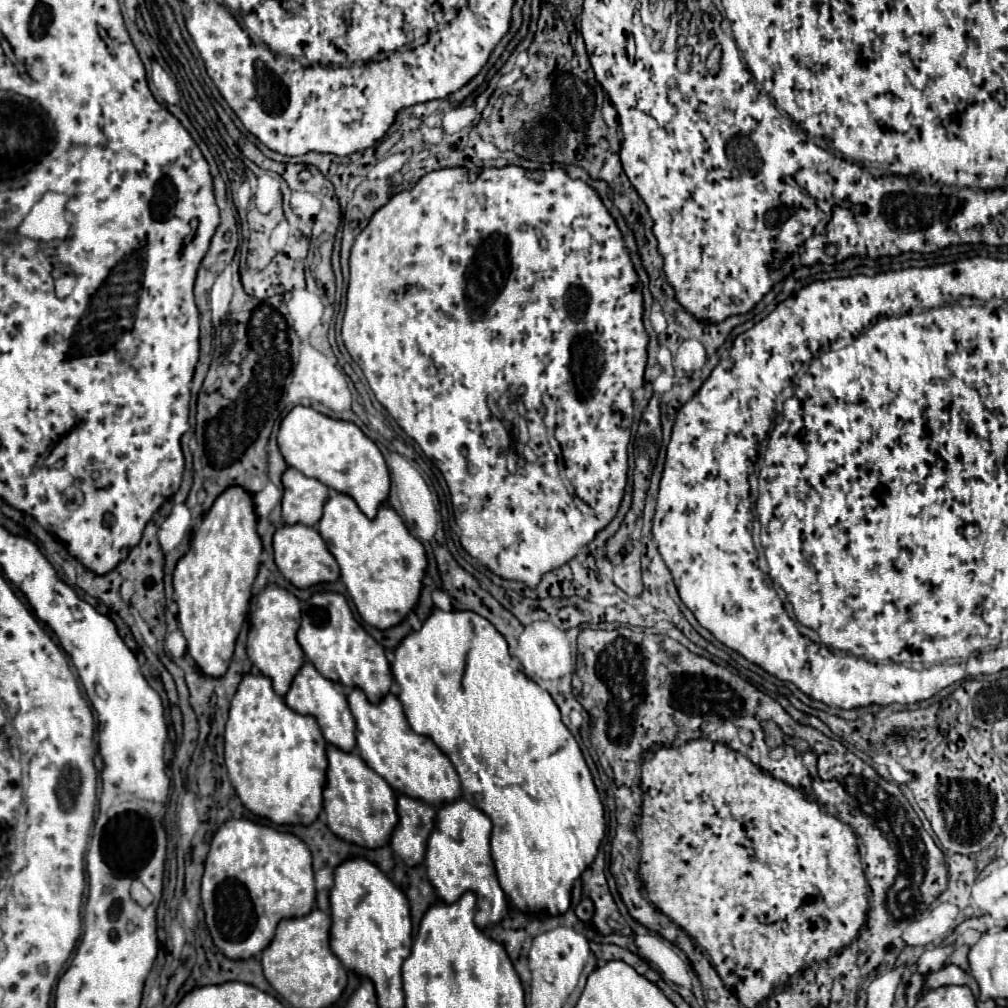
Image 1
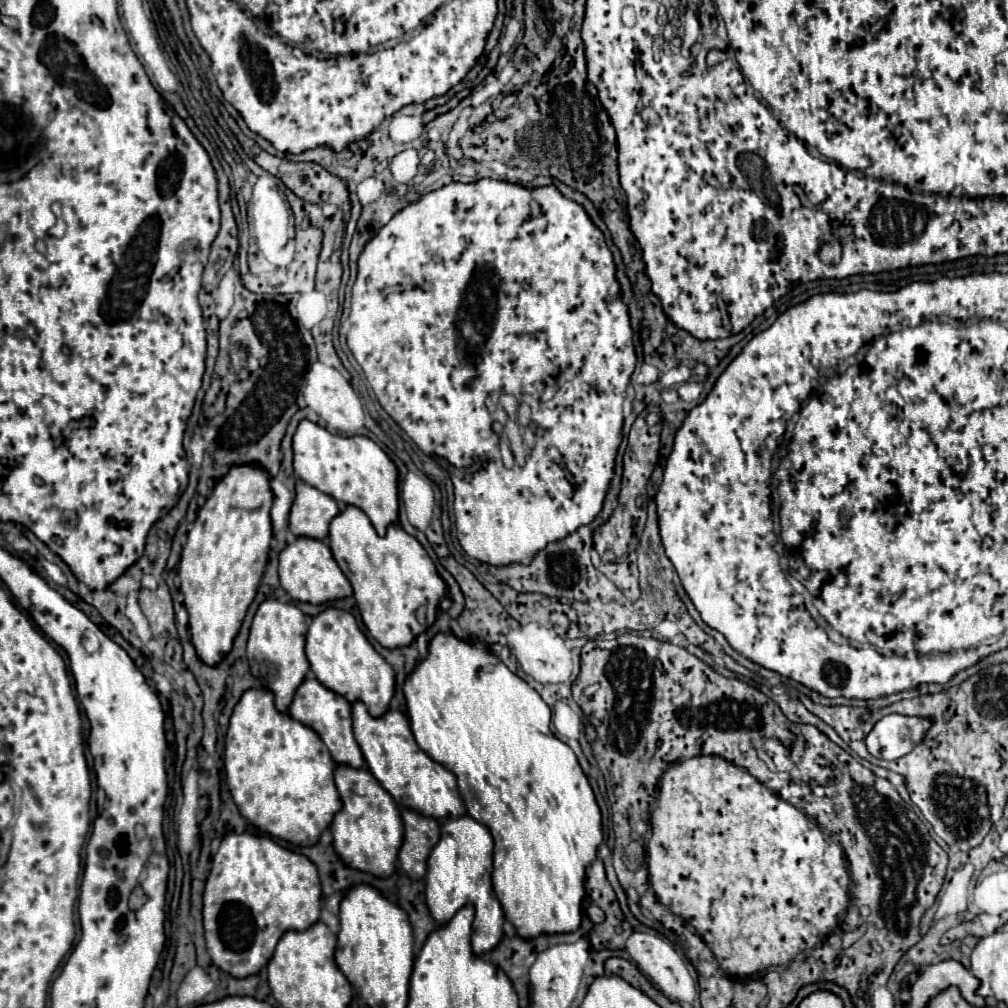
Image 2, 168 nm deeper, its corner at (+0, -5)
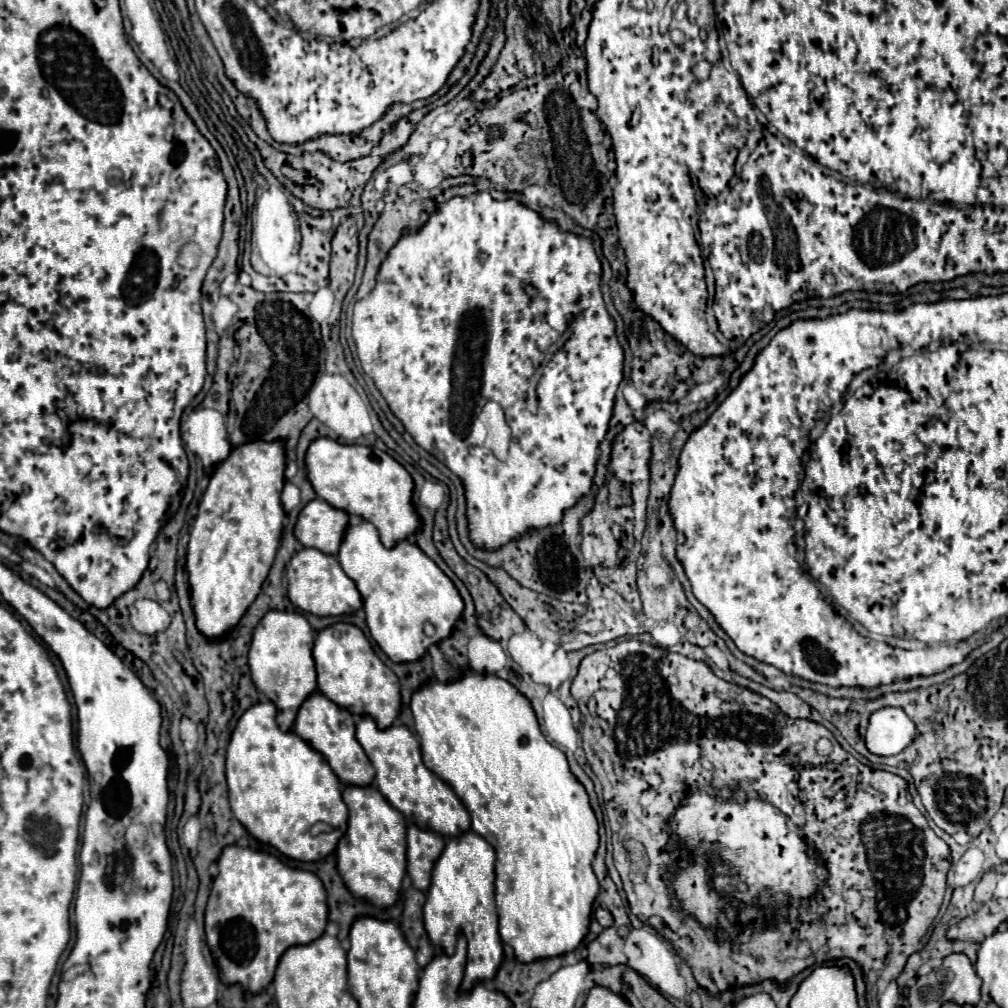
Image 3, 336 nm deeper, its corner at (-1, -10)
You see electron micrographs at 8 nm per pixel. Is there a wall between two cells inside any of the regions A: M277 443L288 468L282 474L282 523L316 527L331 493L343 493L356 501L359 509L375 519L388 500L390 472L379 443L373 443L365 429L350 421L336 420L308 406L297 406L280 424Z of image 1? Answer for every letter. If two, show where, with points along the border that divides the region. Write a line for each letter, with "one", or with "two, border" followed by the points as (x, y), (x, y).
A: two, border (288, 467), (292, 466), (306, 476), (320, 480), (331, 492)

